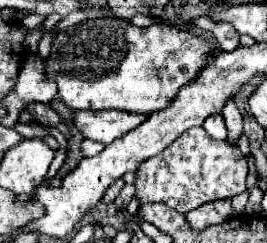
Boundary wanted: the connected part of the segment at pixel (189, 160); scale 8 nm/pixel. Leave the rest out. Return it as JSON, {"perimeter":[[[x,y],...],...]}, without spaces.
{"perimeter":[[[202,127],[182,133],[172,145],[168,146],[157,156],[146,159],[140,163],[136,171],[136,199],[142,205],[146,203],[164,203],[170,209],[176,209],[178,213],[188,213],[192,209],[198,209],[206,203],[218,201],[218,199],[232,199],[238,193],[246,191],[246,175],[248,175],[248,163],[242,155],[238,145],[232,145],[228,141],[216,141],[212,139]]]}

